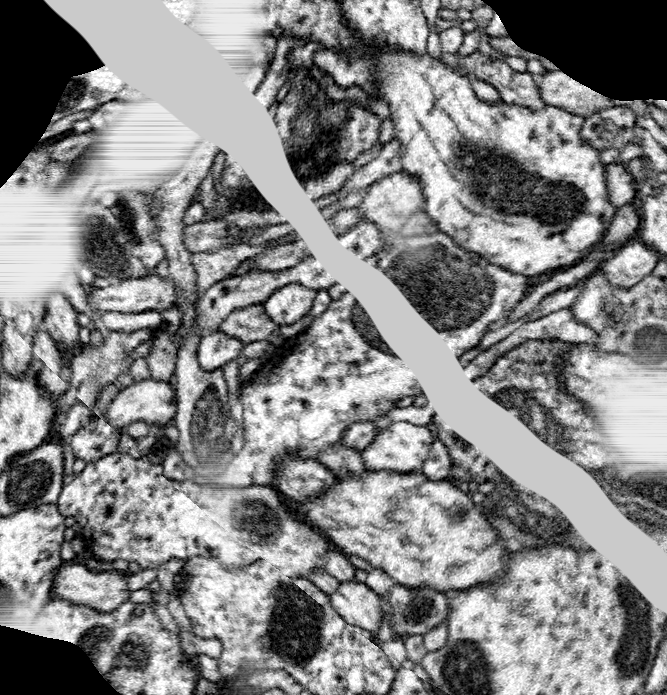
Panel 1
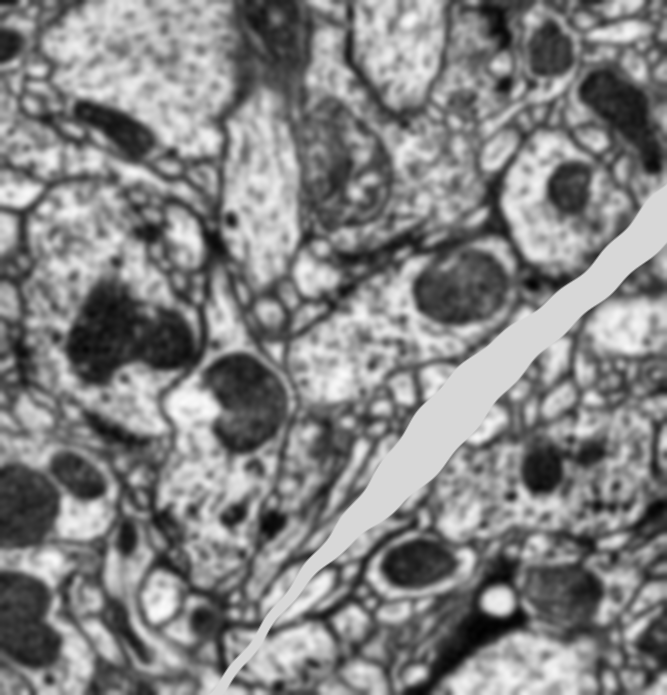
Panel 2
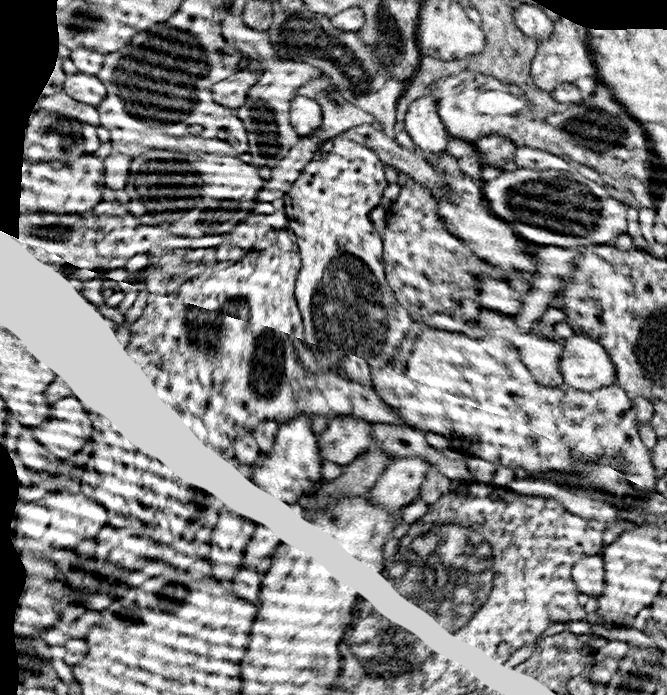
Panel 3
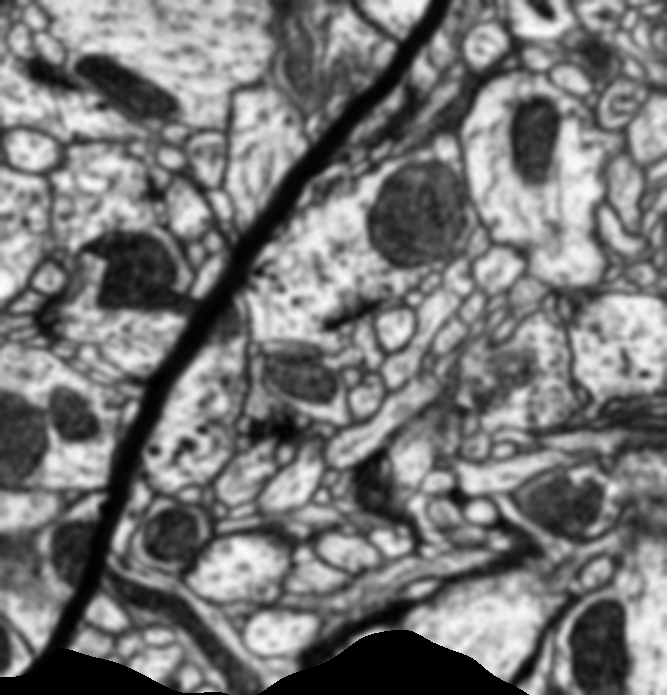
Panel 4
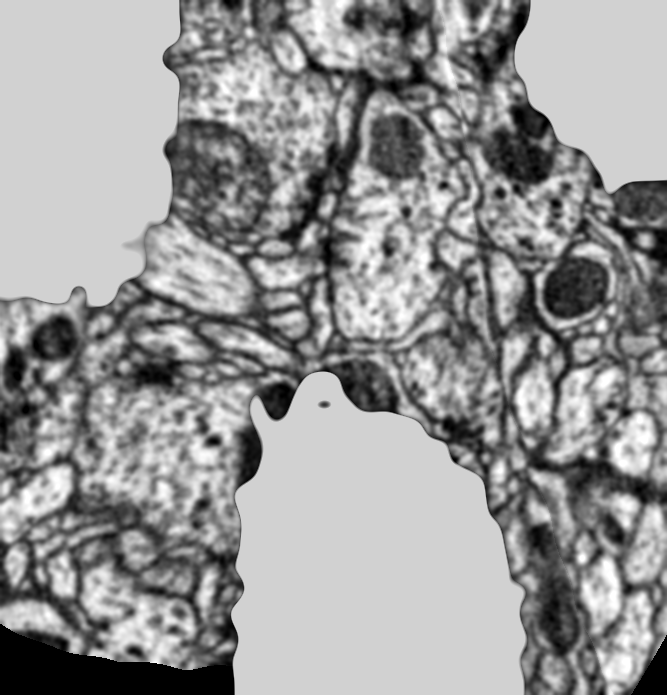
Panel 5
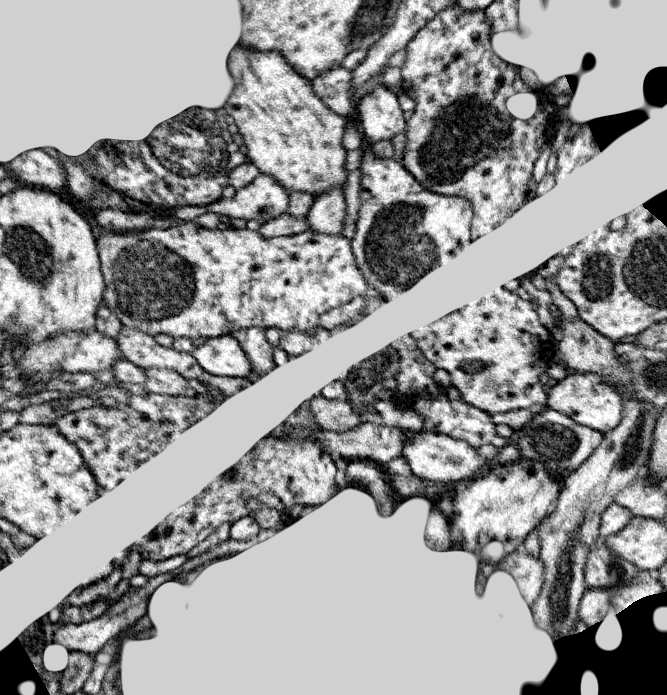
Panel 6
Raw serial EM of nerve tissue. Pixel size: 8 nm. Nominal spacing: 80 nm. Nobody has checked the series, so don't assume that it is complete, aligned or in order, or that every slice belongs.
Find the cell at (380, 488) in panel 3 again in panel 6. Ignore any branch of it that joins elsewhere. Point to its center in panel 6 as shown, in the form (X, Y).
(261, 199)

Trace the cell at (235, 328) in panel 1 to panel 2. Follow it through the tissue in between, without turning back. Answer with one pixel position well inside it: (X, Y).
(402, 386)

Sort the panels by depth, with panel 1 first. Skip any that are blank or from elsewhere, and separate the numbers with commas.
1, 4, 6, 2, 5, 3

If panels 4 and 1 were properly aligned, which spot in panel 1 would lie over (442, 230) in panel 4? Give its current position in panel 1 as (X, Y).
(424, 263)

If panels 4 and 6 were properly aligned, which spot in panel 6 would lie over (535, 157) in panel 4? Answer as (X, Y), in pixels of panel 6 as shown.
(41, 276)

